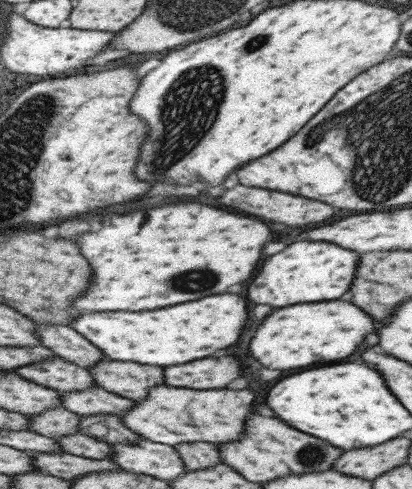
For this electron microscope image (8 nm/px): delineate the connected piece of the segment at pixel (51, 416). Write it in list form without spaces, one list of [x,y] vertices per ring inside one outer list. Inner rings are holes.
[[[52,408],[36,416],[26,416],[30,424],[29,429],[44,437],[62,437],[79,431],[78,415],[62,409]]]

